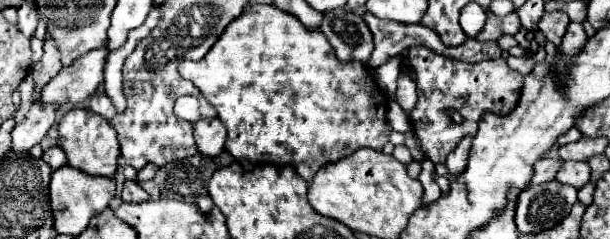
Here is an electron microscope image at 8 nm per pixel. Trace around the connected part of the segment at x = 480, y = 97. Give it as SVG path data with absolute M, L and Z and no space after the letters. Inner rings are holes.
M413 45L413 49L407 51L407 59L415 71L419 93L417 107L411 113L411 125L421 141L425 157L433 163L443 163L449 151L453 151L461 141L461 137L477 133L477 123L485 111L509 113L509 109L513 109L519 99L523 75L513 71L503 57L471 65L441 57L423 45ZM451 111L459 111L463 123L455 123L449 115Z

